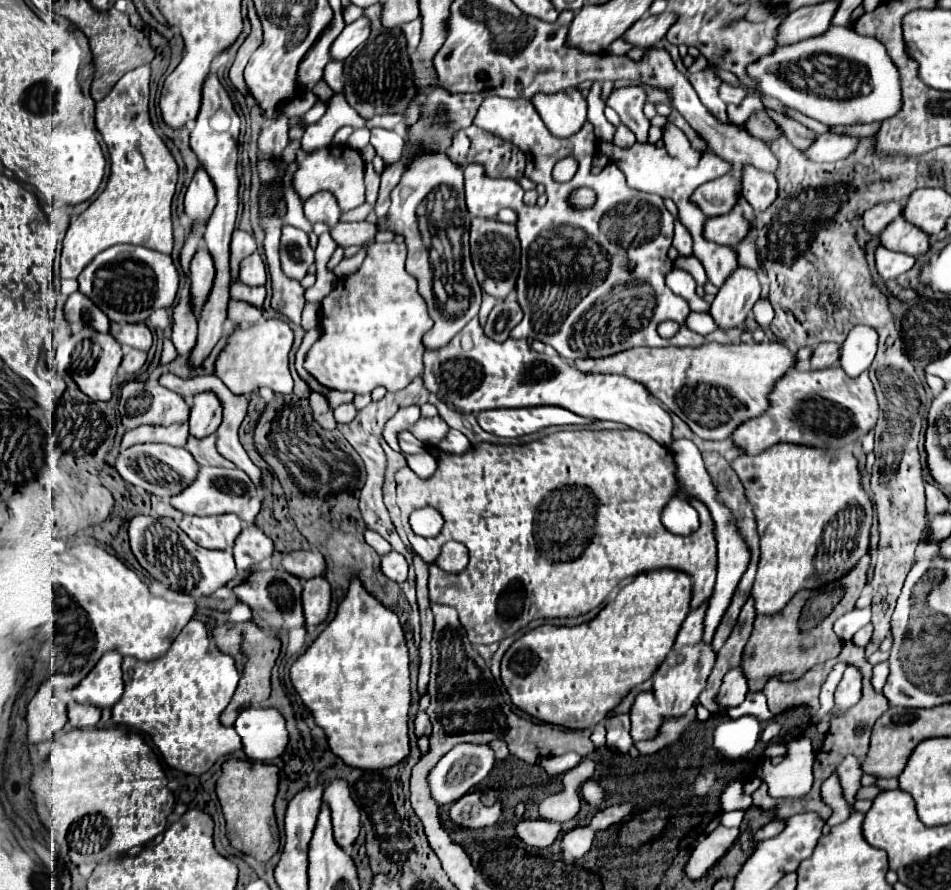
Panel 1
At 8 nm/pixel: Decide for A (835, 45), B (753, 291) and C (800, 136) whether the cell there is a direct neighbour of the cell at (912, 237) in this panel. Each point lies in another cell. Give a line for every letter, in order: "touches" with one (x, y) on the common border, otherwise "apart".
A: apart
B: apart
C: apart

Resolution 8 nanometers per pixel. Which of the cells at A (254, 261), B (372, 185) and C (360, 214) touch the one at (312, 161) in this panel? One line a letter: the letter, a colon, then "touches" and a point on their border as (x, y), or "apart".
A: apart
B: touches (364, 183)
C: touches (354, 208)

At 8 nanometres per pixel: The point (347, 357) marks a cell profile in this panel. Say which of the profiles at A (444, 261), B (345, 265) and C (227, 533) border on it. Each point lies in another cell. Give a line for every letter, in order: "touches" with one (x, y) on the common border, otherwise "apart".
A: touches (419, 294)
B: touches (360, 264)
C: apart

